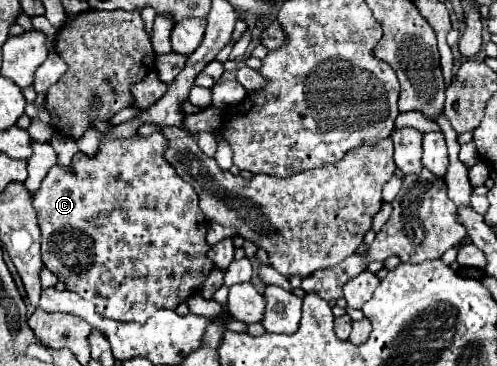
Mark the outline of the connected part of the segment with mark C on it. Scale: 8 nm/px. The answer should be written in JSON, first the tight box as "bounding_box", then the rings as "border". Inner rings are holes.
{"bounding_box":[33,133,213,323],"border":[[[153,133],[145,139],[141,137],[129,137],[129,139],[115,139],[115,141],[103,141],[95,157],[87,157],[85,153],[77,153],[73,157],[71,169],[63,169],[55,165],[47,177],[41,183],[41,189],[33,197],[33,207],[37,211],[37,221],[41,227],[41,253],[43,253],[43,263],[45,267],[59,277],[59,281],[73,293],[77,293],[83,299],[89,299],[95,303],[97,313],[103,317],[109,317],[113,321],[135,321],[135,323],[145,323],[157,309],[175,309],[179,303],[187,301],[191,295],[199,293],[201,285],[205,283],[207,275],[213,269],[213,263],[207,257],[209,245],[205,241],[207,227],[205,225],[205,215],[199,209],[197,193],[189,183],[185,183],[175,169],[165,161],[163,151],[167,147],[167,139],[161,133]]]}

